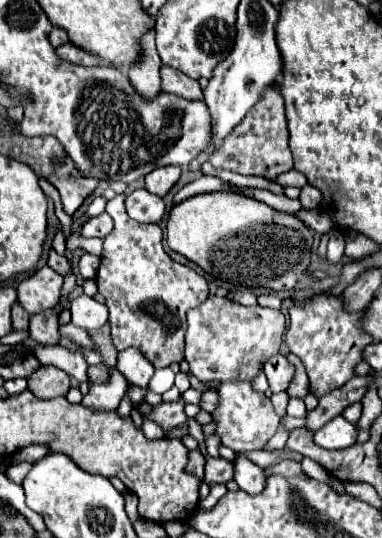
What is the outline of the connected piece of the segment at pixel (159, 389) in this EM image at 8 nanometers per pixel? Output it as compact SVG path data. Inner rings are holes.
M162 367L162 369L156 369L156 373L154 373L154 377L150 379L150 385L148 385L148 389L152 391L152 393L166 393L170 387L174 385L174 373L172 373L172 369L170 367Z

